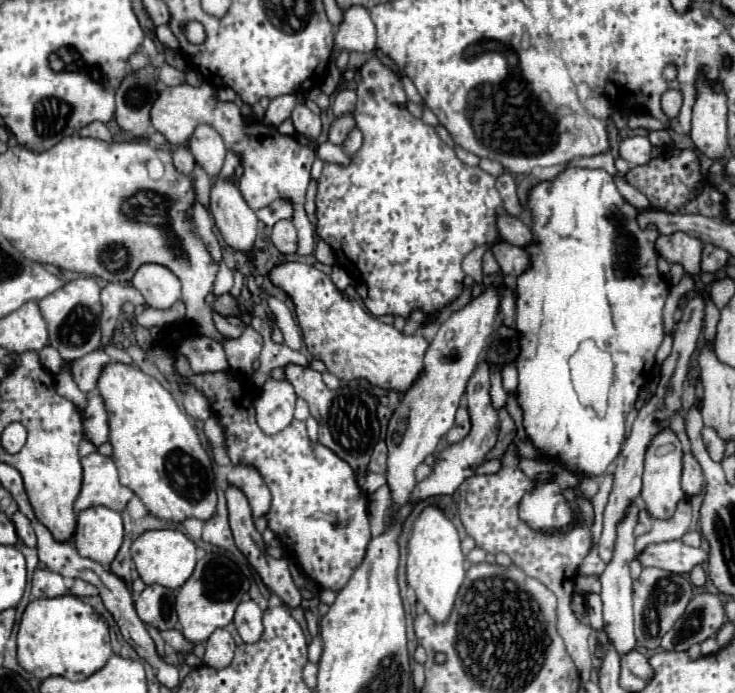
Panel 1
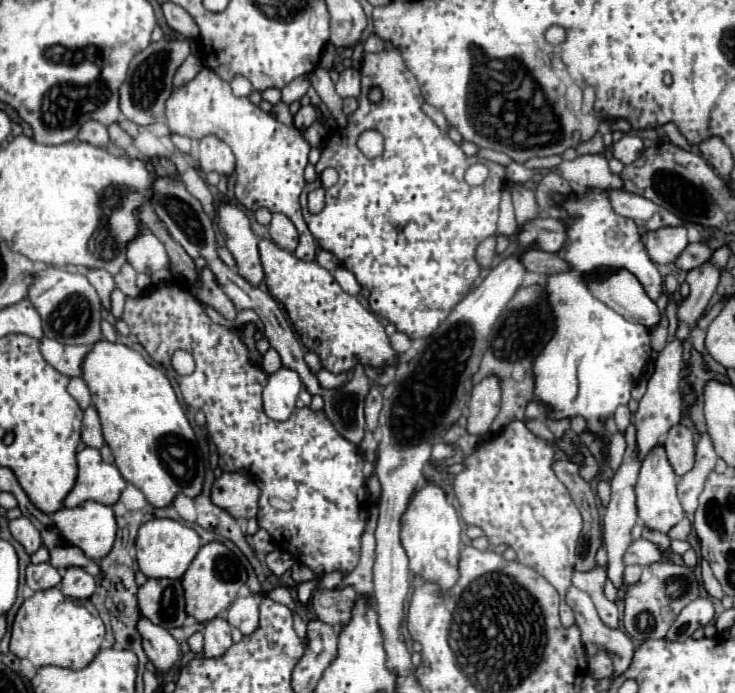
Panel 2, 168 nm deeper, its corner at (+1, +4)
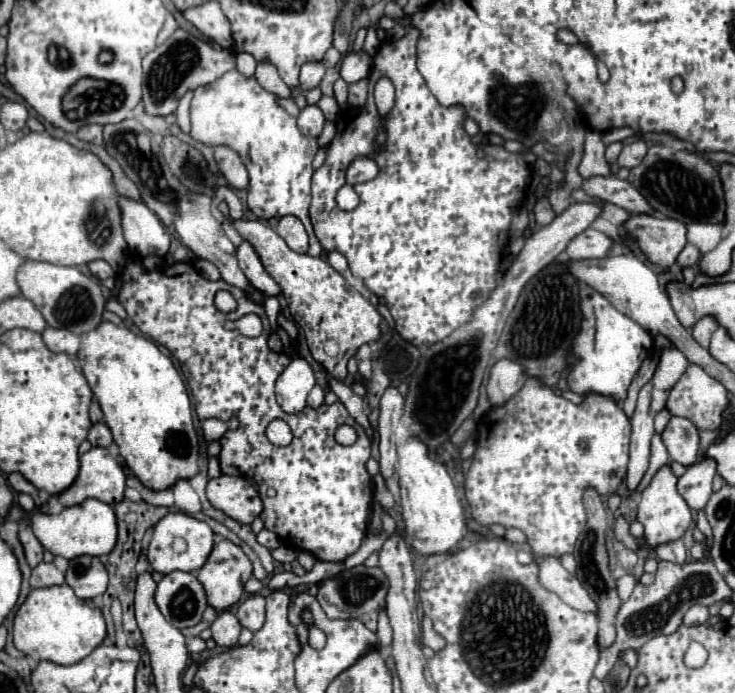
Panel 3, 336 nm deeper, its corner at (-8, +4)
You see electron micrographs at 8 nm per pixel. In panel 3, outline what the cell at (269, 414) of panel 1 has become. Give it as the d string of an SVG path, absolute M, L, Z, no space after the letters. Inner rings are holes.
M293 358L291 364L281 372L275 384L277 402L287 414L297 414L305 408L307 394L315 386L311 366L303 358Z

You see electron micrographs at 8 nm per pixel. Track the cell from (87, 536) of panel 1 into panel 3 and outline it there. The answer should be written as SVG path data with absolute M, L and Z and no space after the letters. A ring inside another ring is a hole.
M89 498L77 506L65 508L61 514L41 514L31 516L31 528L45 550L67 560L77 556L103 556L115 548L117 542L117 518L111 504Z

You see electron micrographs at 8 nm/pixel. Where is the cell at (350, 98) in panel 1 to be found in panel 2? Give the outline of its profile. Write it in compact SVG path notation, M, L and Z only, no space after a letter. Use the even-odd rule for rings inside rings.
M346 68L344 72L340 72L340 80L336 82L336 92L342 98L348 98L348 96L358 98L358 94L360 94L360 70Z

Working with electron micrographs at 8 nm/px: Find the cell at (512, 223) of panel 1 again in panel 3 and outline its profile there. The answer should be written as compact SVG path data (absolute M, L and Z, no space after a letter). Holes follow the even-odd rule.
M587 228L583 234L577 234L565 250L565 256L571 260L587 260L587 258L605 258L613 248L613 240L603 232Z

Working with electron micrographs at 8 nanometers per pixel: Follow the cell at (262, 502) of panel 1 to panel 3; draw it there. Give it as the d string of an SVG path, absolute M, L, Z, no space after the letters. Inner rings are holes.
M219 476L209 480L207 498L217 510L243 524L251 524L263 512L263 502L255 486L243 476Z

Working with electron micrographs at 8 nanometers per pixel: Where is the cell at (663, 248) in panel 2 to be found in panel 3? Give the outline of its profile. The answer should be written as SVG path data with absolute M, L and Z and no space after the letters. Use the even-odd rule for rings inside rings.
M661 212L631 216L625 228L637 240L643 254L657 266L675 264L687 244L687 226Z

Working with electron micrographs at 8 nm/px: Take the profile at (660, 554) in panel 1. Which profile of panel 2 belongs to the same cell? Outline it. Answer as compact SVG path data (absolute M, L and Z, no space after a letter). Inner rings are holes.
M640 538L630 544L630 548L624 554L624 564L638 564L638 566L648 566L650 562L660 562L668 560L672 556L672 550L660 552L656 544Z

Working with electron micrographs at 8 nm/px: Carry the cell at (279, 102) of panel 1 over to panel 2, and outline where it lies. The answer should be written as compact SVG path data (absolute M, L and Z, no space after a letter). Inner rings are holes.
M298 76L298 78L294 78L294 82L290 82L290 84L286 84L286 86L282 88L282 102L292 104L292 102L300 100L300 98L306 94L308 86L310 86L308 76Z

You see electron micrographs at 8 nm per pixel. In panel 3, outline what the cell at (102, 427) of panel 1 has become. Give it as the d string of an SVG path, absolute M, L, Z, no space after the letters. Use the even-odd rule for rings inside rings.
M95 422L95 424L91 426L91 430L89 430L87 440L89 440L93 446L103 446L103 448L107 448L107 446L113 442L111 430L109 430L109 426L107 426L105 422Z

